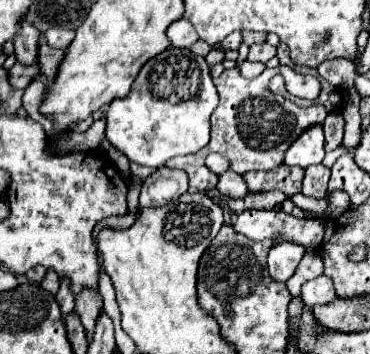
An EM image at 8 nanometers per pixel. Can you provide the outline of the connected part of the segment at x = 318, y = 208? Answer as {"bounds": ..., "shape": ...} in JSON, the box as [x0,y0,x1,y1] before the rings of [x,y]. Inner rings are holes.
{"bounds":[289,192,328,219],"shape":[[[301,192],[289,197],[297,206],[308,213],[309,219],[322,218],[328,206],[328,197],[317,200],[312,197],[304,196]]]}

